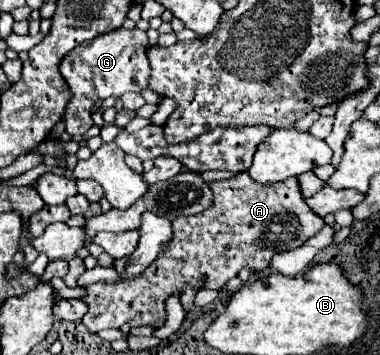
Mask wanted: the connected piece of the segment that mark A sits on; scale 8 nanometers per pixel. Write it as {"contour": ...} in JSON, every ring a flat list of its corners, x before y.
{"contour":[[237,173,231,179,211,181,209,187,213,193,213,205,203,213,173,219,171,241,139,277,111,285,93,283,87,287,89,295,83,301,89,311,85,313,83,323,89,331,99,333,101,329,121,329,125,323,131,327,161,327,165,321,163,301,175,291,181,293,185,283,219,291,247,265,253,271,263,271,269,267,275,253,297,249,309,237,319,233,325,225,321,217,339,209,353,209,363,201,363,193,359,191,337,191,327,185,317,195,303,199,297,177,285,179,283,183,261,185,253,181,249,173]]}

